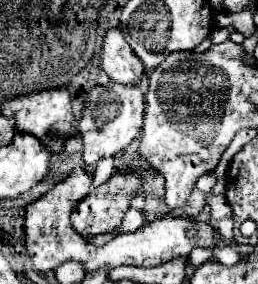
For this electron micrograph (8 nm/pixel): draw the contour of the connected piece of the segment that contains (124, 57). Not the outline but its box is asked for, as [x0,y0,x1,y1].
[100,29,144,85]

